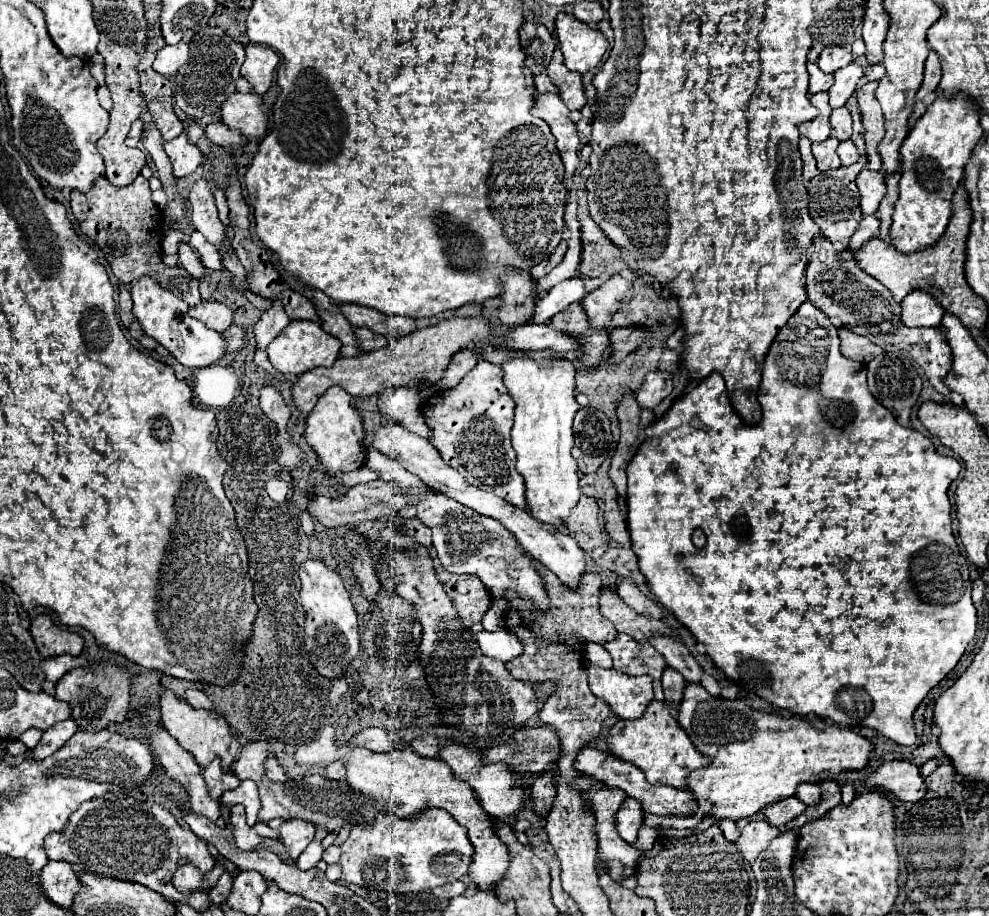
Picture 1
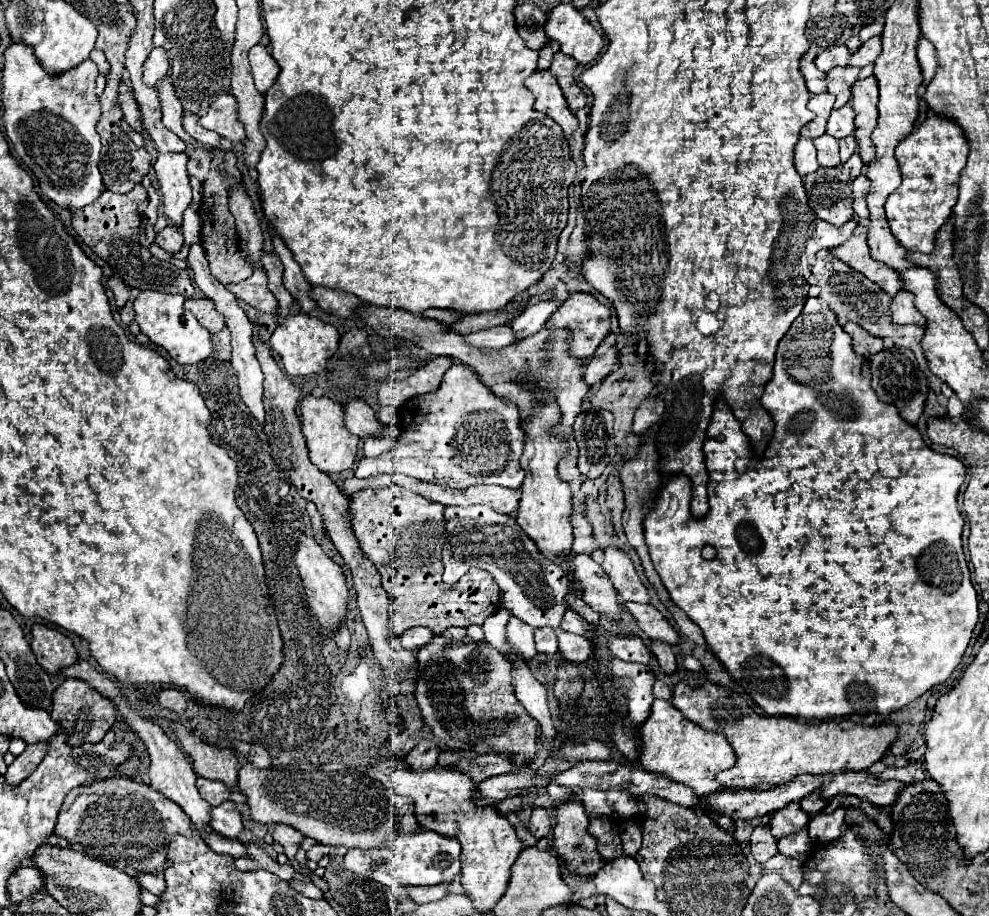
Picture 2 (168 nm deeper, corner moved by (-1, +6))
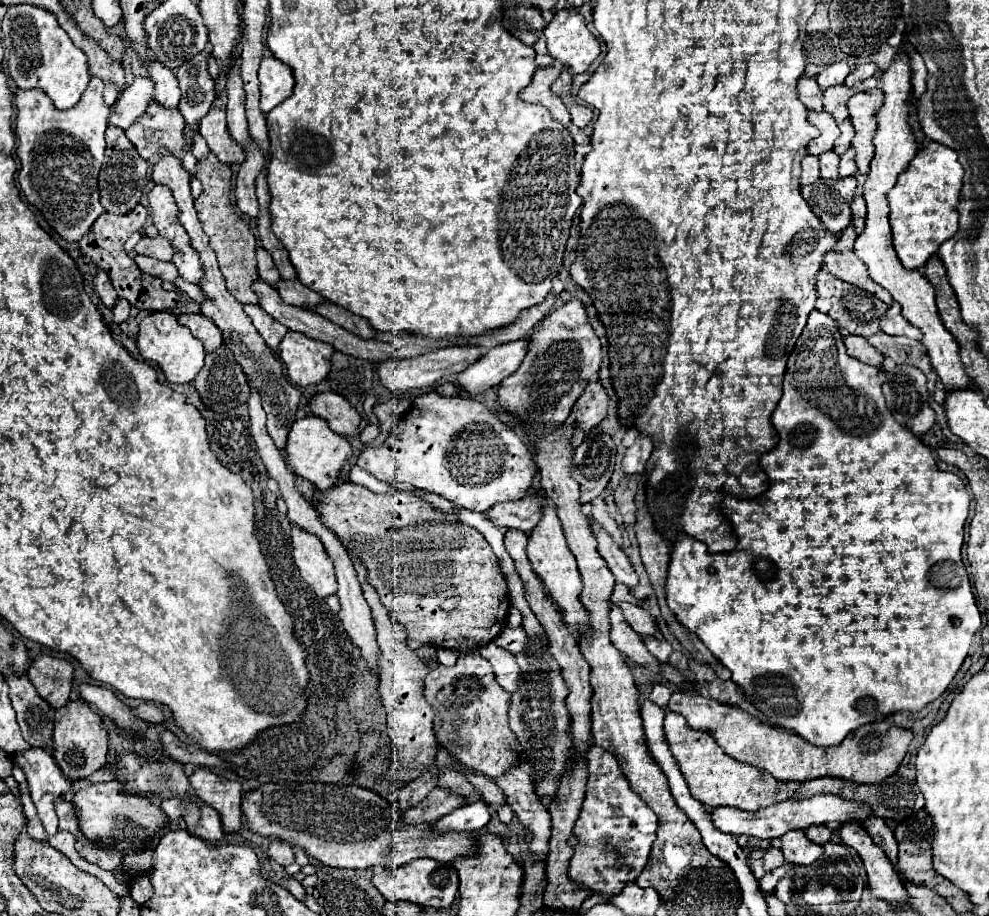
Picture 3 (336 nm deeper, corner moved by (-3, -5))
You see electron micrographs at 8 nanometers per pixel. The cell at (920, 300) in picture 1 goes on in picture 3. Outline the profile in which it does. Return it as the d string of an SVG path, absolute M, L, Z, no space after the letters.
M893 303L889 309L887 309L887 313L881 317L881 329L887 333L887 335L903 335L903 337L911 337L911 339L917 339L917 341L921 341L921 337L923 337L923 333L917 329L917 327L913 327L903 315L901 315L901 307L899 307L899 303Z

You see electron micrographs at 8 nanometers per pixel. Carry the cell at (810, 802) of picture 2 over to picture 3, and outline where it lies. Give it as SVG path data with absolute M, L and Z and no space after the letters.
M809 827L809 829L805 831L805 835L807 835L811 841L819 843L819 845L823 845L823 843L827 843L827 841L831 839L831 831L829 831L827 827Z

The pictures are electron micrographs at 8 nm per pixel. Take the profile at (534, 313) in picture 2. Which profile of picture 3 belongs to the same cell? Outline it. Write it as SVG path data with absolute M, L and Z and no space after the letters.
M521 337L511 343L491 347L477 363L467 367L457 377L457 385L467 389L471 395L483 393L485 389L499 385L511 375L523 361L529 349L529 337Z

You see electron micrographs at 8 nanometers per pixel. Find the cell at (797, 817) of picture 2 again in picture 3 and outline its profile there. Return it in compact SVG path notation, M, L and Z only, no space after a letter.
M787 831L787 835L781 837L781 853L789 863L809 865L823 855L823 849L821 845L807 839L803 831Z

